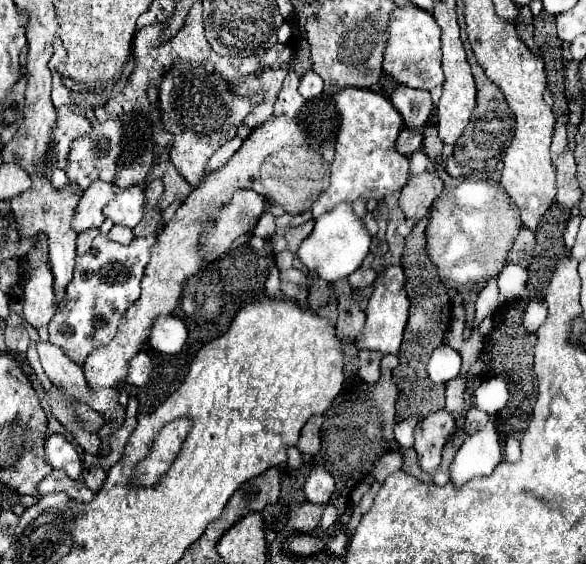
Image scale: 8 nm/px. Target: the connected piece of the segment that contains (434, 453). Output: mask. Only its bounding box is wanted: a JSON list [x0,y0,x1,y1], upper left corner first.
[415,410,457,472]

